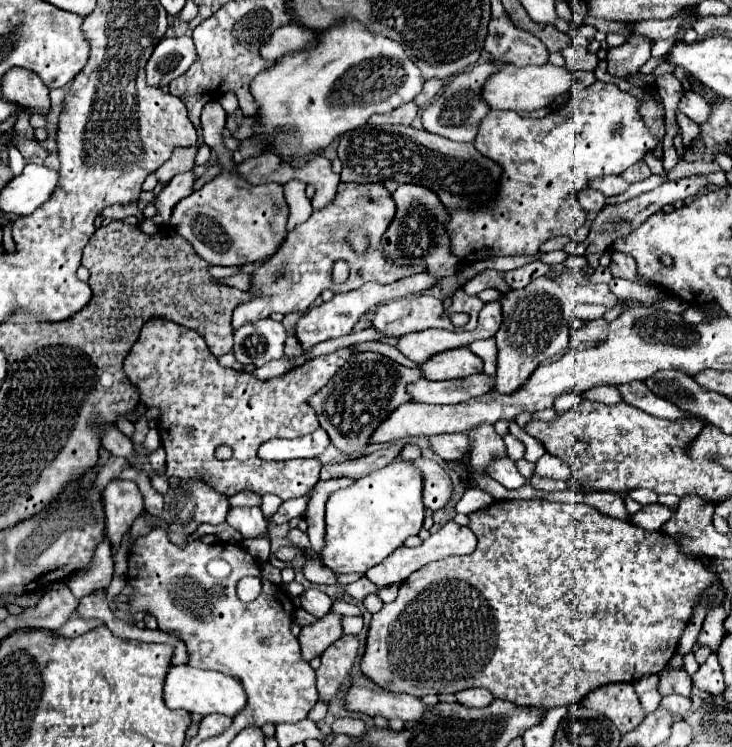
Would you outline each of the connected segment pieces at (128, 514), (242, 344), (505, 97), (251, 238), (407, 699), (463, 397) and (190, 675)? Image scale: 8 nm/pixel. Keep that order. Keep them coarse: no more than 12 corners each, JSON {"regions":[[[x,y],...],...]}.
{"regions":[[[111,479],[103,491],[105,535],[117,555],[143,511],[133,481]],[[273,319],[235,331],[239,363],[261,367],[283,357],[287,333]],[[503,65],[487,79],[491,109],[535,111],[573,85],[563,65]],[[201,113],[221,173],[175,205],[171,227],[211,265],[271,257],[283,185],[251,185],[223,145],[227,113]],[[367,677],[353,681],[345,707],[371,717],[419,721],[419,697],[391,693]],[[495,375],[449,381],[419,379],[413,401],[453,405],[489,393]],[[191,665],[171,667],[165,703],[197,715],[235,717],[241,681]]]}

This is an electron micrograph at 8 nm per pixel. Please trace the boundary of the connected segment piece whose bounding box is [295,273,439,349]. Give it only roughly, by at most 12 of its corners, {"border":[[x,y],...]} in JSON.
{"border":[[417,273],[391,285],[336,293],[297,323],[303,349],[351,333],[363,313],[421,293],[439,279]]}

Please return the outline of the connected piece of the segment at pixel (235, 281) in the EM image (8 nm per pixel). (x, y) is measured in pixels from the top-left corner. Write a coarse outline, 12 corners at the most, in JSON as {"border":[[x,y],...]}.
{"border":[[237,273],[225,277],[229,285],[239,289],[251,289],[251,275]]}

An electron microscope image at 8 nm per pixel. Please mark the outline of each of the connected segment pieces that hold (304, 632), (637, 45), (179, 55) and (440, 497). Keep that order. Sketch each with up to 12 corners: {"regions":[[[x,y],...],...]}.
{"regions":[[[329,611],[301,627],[305,661],[321,655],[343,635],[343,615]],[[633,35],[607,51],[607,73],[627,79],[651,57],[651,41]],[[163,37],[145,67],[147,83],[169,85],[191,67],[191,37]],[[415,459],[425,475],[423,503],[443,509],[453,483],[447,471],[431,459]]]}

